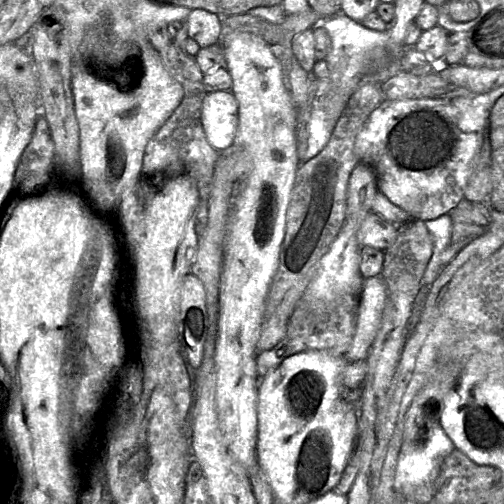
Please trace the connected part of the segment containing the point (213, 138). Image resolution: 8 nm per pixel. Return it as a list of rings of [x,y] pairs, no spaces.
[[[231,91],[206,94],[201,121],[209,144],[219,152],[228,152],[238,126],[238,103]]]

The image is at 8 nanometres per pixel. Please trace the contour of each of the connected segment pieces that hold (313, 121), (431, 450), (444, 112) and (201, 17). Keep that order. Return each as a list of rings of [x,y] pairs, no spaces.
[[[343,13],[321,17],[312,28],[318,27],[323,27],[331,40],[330,51],[324,59],[328,63],[329,74],[325,78],[317,79],[317,90],[310,111],[307,149],[298,167],[325,147],[348,100],[361,85],[382,84],[402,71],[401,59],[407,49],[405,40],[403,44],[392,42],[388,29],[384,31],[368,29]]]
[[[440,425],[434,427],[429,440],[421,448],[402,442],[394,475],[395,492],[409,495],[408,491],[434,483],[443,459],[454,449]]]
[[[475,96],[383,100],[356,136],[354,153],[359,163],[373,168],[378,191],[412,219],[426,221],[448,214],[464,198],[490,117],[487,107],[475,106]]]
[[[191,10],[186,18],[188,37],[195,40],[200,48],[206,48],[220,43],[222,37],[222,21],[223,17],[207,10]]]

